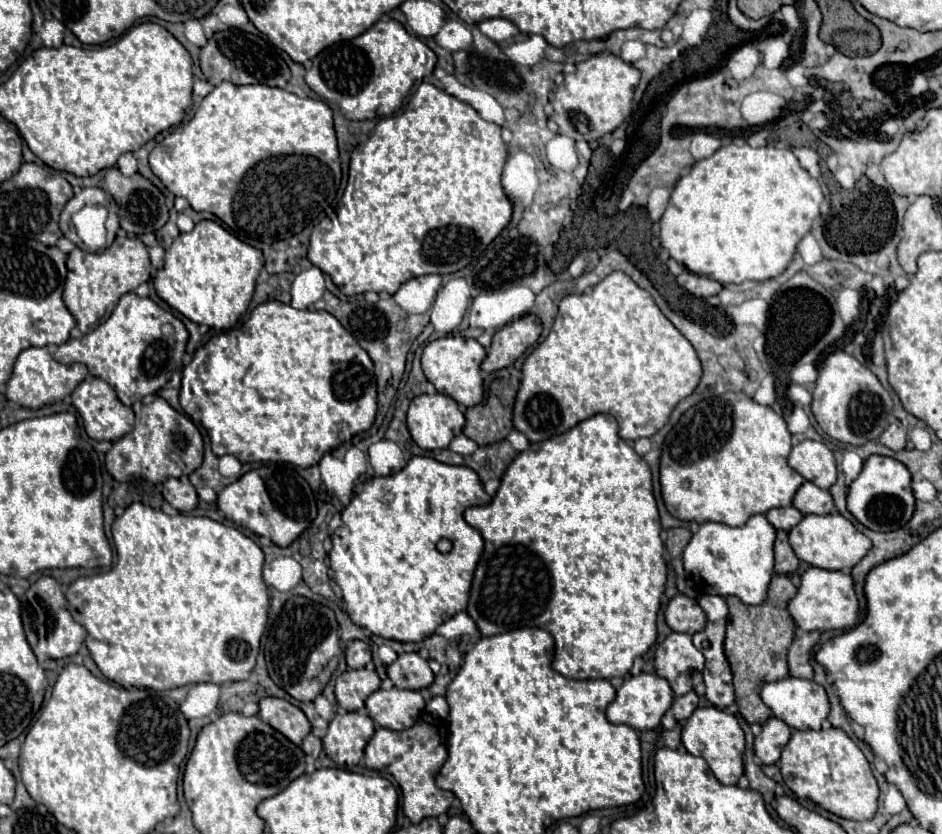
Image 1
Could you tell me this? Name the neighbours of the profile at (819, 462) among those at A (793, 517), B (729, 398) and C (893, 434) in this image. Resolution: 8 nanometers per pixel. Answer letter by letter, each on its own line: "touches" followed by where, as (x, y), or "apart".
A: apart
B: touches (792, 467)
C: apart

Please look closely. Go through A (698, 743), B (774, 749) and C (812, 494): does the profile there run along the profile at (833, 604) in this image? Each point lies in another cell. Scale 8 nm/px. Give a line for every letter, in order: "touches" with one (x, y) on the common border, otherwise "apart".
A: apart
B: apart
C: apart

